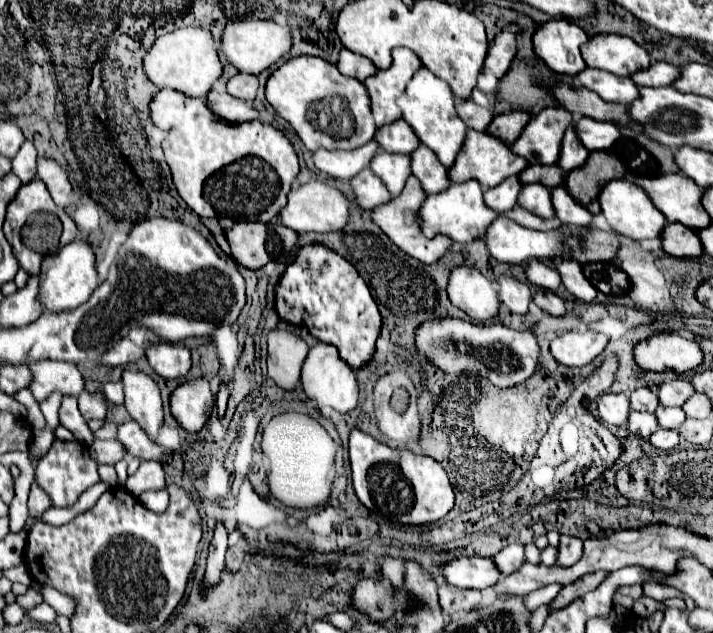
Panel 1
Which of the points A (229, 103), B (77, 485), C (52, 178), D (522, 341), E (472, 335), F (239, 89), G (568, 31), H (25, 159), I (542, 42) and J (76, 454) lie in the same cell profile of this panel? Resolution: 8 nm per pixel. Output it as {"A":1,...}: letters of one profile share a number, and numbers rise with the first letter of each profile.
{"A":1,"B":2,"C":3,"D":4,"E":4,"F":5,"G":6,"H":7,"I":6,"J":2}

